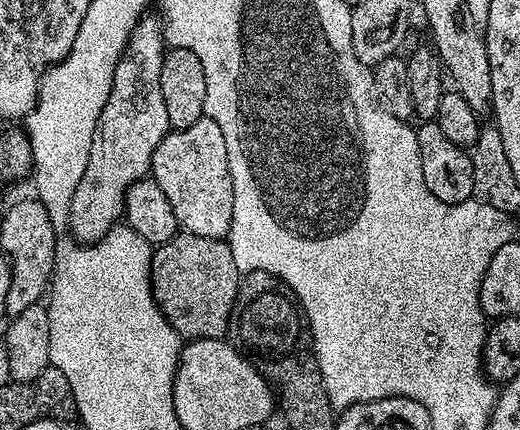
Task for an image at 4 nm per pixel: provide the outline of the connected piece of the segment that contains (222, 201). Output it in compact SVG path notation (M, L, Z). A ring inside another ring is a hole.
M203 116L196 120L196 124L192 124L192 128L171 130L166 134L152 156L150 174L154 182L160 184L160 192L168 196L168 204L172 204L172 212L176 212L176 220L185 233L220 239L225 239L229 235L232 216L232 176L228 168L228 148L224 148L224 136L220 133L216 120Z

